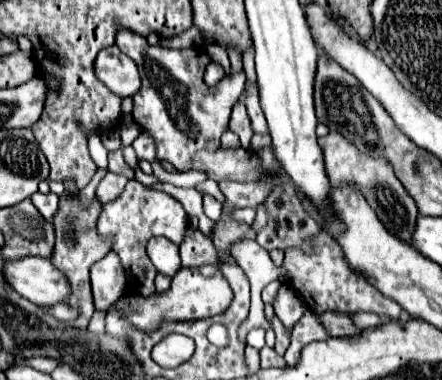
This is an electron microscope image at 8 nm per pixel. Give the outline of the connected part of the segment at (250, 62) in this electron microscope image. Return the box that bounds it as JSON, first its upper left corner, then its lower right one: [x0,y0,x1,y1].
[242,44,257,82]

